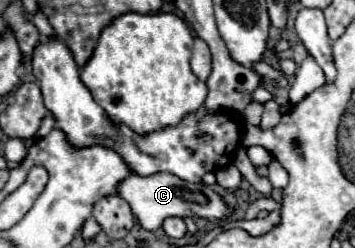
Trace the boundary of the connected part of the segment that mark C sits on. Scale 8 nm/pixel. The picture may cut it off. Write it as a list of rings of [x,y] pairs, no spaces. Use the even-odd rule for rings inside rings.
[[[131,173],[129,177],[125,177],[119,183],[117,195],[123,197],[131,205],[139,225],[145,231],[159,229],[163,219],[167,219],[167,217],[187,217],[189,215],[189,217],[203,217],[207,221],[221,221],[221,217],[229,215],[229,207],[221,201],[221,197],[211,187],[207,187],[203,183],[187,183],[171,173],[153,173],[149,177]]]

